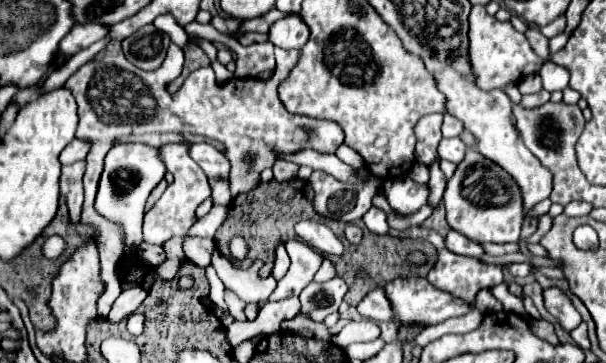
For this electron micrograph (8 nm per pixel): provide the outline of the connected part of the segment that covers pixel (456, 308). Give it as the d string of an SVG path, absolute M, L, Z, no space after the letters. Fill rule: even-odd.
M416 276L392 280L390 284L386 284L386 294L394 308L394 320L404 324L418 322L424 326L432 326L454 316L464 316L472 310L470 304L458 300L456 296L450 296L450 292L442 292L440 288L434 288L434 284L430 284L426 278L416 278Z

